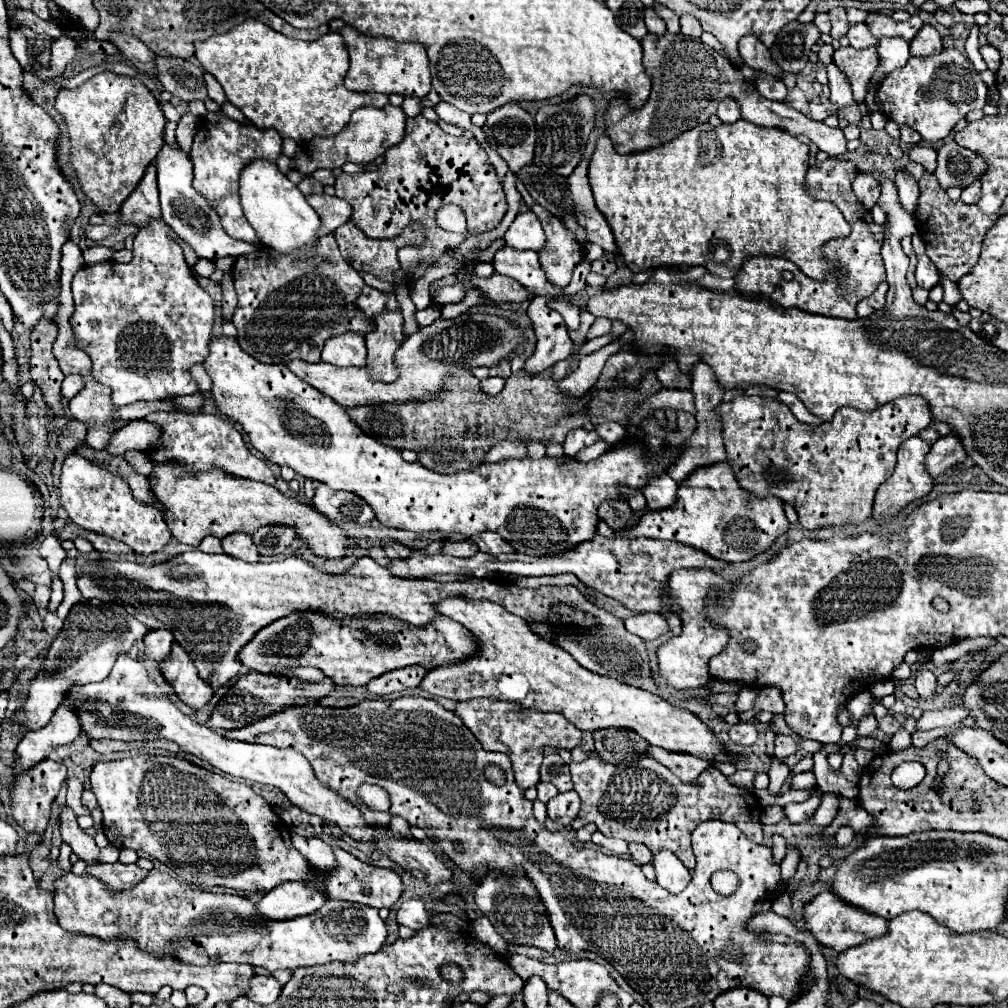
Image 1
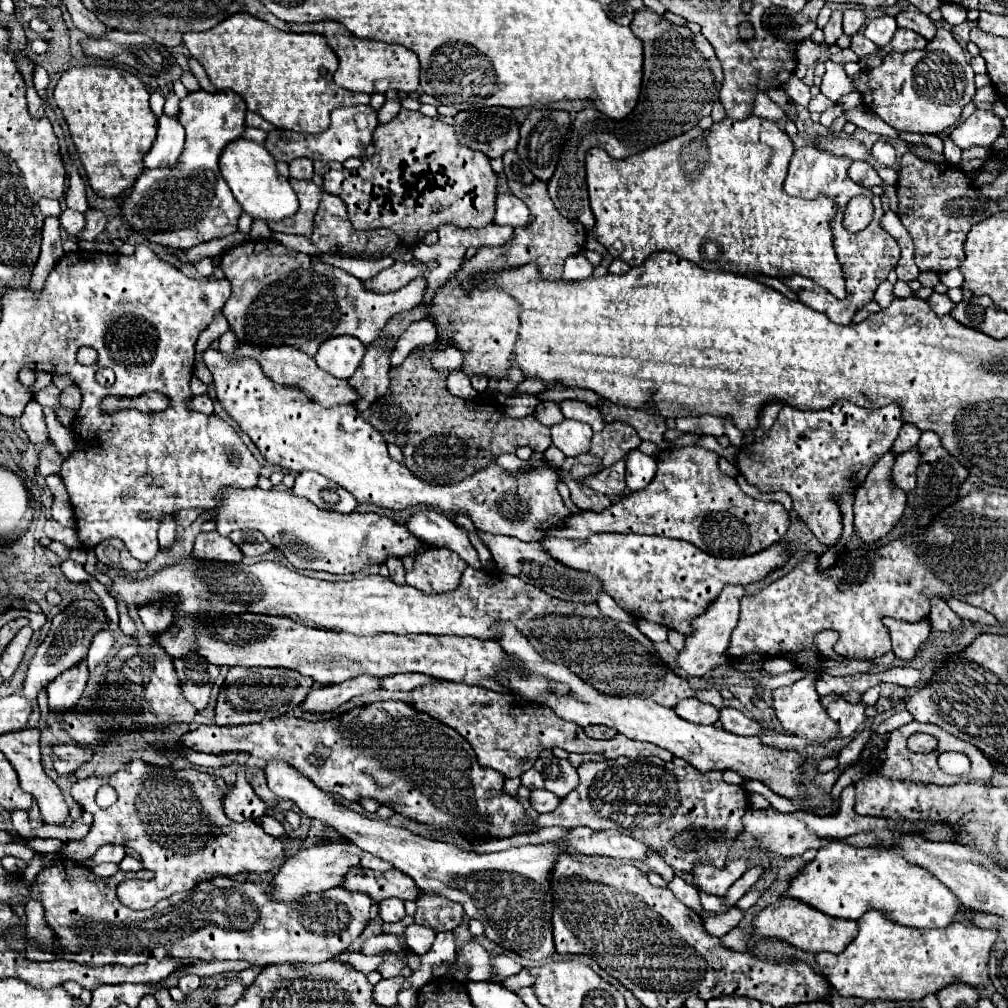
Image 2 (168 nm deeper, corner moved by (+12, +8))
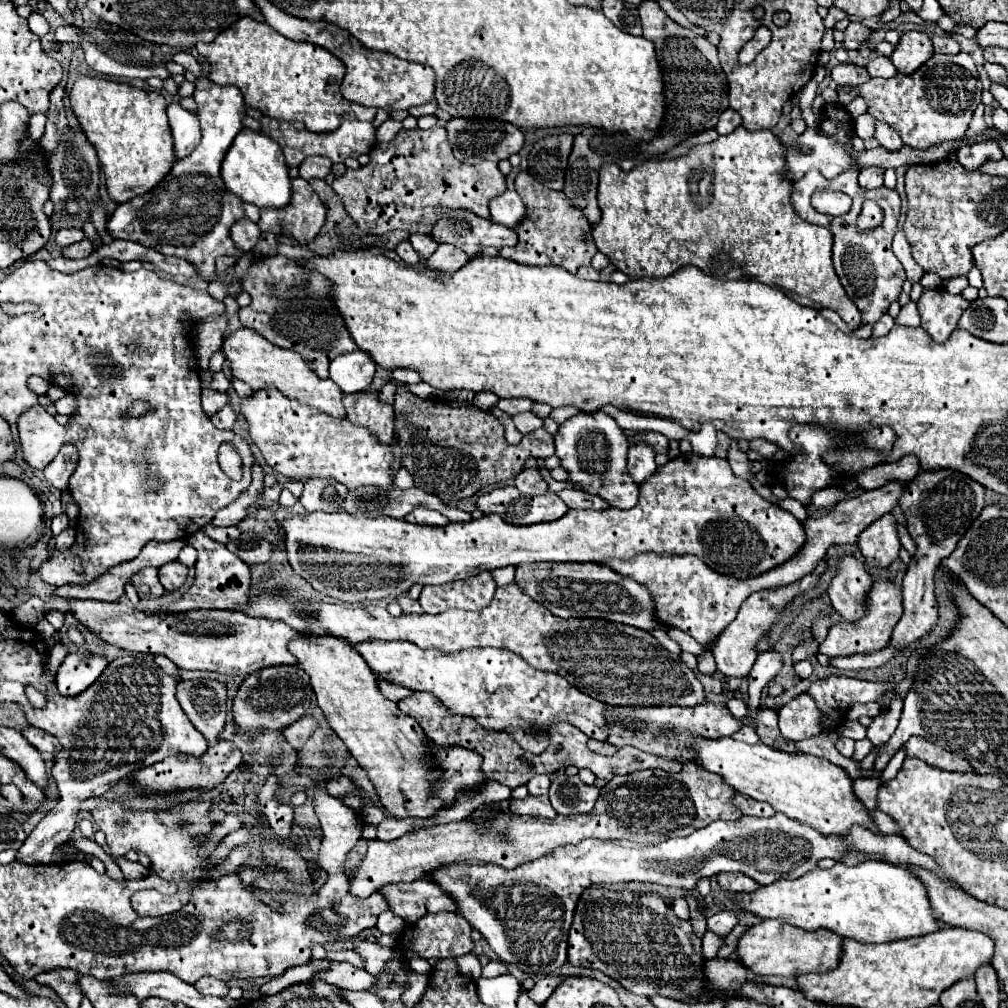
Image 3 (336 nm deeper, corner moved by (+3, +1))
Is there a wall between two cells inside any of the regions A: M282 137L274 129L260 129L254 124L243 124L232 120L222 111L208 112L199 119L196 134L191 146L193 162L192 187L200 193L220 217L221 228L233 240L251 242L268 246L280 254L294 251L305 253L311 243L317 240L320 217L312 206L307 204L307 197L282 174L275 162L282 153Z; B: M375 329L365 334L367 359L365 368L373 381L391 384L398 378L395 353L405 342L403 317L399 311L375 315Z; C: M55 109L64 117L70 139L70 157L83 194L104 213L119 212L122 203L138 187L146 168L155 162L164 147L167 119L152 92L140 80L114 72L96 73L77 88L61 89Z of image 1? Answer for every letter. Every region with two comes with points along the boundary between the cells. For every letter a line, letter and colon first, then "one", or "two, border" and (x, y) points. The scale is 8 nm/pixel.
A: two, border (274, 163), (258, 157), (240, 172), (238, 179), (238, 197), (243, 214), (261, 244)
B: one
C: one

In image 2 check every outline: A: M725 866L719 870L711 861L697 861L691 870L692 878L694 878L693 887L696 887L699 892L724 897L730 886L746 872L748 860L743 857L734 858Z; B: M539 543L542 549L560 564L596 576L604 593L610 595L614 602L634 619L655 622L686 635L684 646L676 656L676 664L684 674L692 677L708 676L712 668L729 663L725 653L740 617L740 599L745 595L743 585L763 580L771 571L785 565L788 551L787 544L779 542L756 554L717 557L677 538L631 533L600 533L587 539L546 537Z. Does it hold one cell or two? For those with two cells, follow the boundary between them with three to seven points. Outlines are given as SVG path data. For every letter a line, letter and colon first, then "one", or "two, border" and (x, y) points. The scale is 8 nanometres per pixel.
A: one
B: two, border (742, 585), (728, 583), (690, 621), (691, 631), (686, 635)

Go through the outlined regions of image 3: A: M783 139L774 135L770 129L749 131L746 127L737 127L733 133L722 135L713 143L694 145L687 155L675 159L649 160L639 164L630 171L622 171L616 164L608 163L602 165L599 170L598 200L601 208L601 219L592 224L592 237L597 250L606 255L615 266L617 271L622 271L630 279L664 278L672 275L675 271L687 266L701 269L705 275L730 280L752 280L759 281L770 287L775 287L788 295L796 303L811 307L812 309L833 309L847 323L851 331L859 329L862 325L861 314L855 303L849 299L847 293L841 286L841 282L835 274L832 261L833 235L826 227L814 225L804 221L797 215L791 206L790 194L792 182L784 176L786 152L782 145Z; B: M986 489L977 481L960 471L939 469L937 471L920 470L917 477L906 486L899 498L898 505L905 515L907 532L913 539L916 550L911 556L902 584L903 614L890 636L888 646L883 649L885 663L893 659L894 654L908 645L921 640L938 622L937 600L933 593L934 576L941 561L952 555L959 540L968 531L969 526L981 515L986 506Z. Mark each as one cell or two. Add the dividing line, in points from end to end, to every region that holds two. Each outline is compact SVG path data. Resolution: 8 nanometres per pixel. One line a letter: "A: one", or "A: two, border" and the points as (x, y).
A: one
B: one

